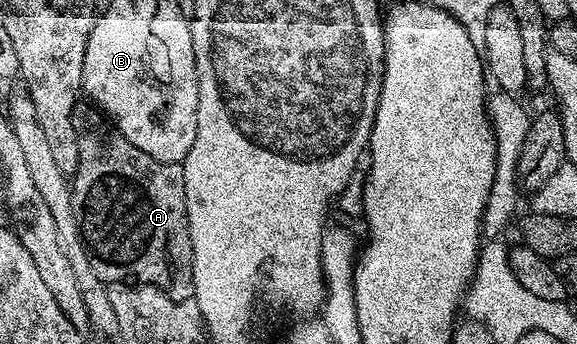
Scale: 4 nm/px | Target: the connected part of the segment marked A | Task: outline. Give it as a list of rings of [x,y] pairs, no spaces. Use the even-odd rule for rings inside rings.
[[[76,102],[71,113],[73,129],[77,133],[79,160],[69,186],[75,227],[89,265],[93,265],[93,273],[97,273],[104,285],[146,285],[158,287],[177,301],[192,298],[195,290],[182,163],[157,161],[157,157],[141,153],[141,149],[127,141],[90,102],[83,102]]]

